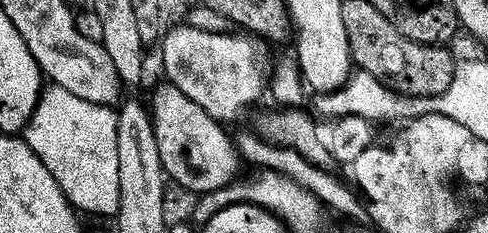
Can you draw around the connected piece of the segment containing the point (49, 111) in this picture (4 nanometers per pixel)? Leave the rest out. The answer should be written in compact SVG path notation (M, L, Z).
M44 86L21 138L33 149L45 169L53 173L72 207L107 217L119 210L117 114L110 106L85 101L69 93L69 89Z

